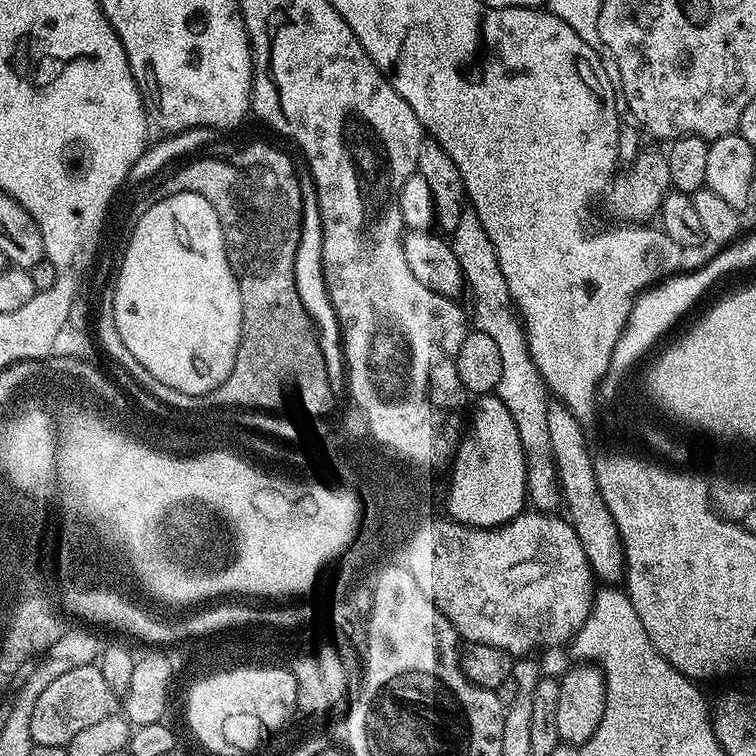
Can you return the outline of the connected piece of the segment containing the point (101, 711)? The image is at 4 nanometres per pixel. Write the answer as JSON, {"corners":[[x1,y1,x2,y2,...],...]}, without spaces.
{"corners":[[87,664,74,670,66,670,66,674,54,678,54,682,50,682,50,686,46,686,42,694,38,694,38,702,34,702,34,714,30,714,33,745,67,746,74,734,109,716,113,711,112,701,114,695,108,689,107,675,103,667]]}

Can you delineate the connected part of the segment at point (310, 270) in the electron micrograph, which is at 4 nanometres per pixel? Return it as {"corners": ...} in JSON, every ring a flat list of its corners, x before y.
{"corners":[[283,136,277,141,276,146,290,158,295,173,298,174,299,188,302,190,303,196,302,237,299,238,297,257,294,262,295,288,316,327,332,391,340,394,340,391,345,391,346,388,346,361,343,354,343,337,340,335,340,324,337,322,337,312,333,308,333,303,330,302,329,292,325,286,324,231,322,230,316,184,313,182,309,160,297,141,289,136]]}

